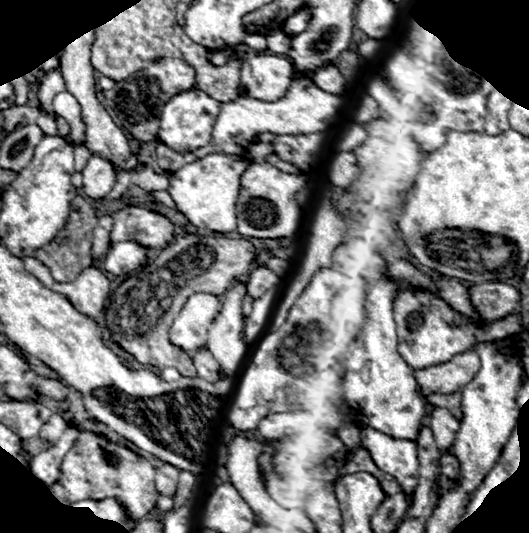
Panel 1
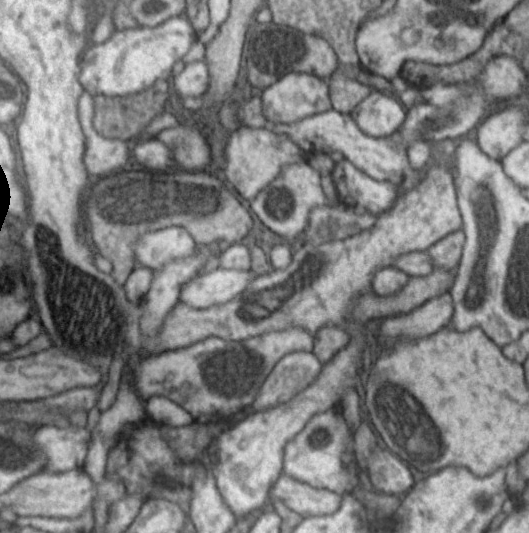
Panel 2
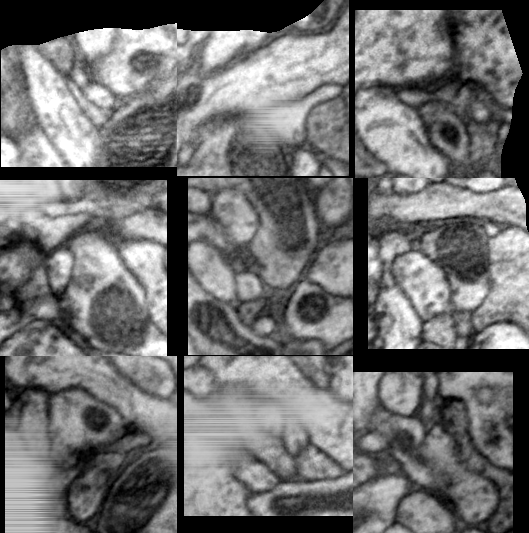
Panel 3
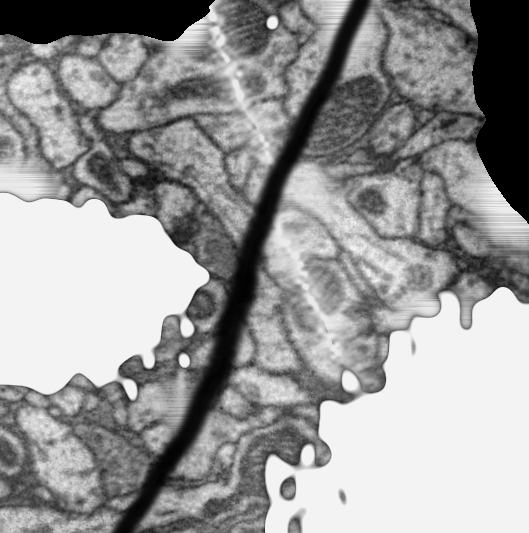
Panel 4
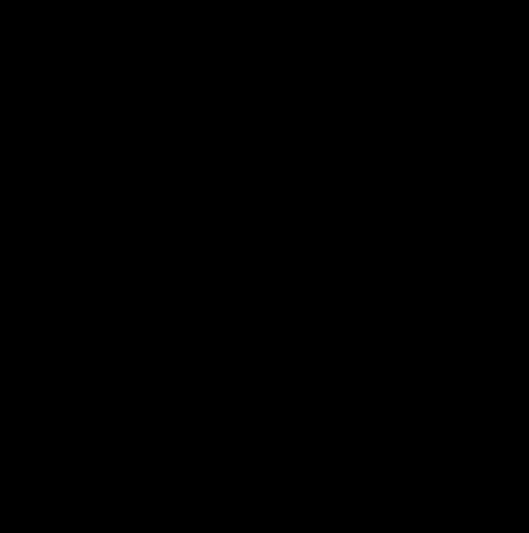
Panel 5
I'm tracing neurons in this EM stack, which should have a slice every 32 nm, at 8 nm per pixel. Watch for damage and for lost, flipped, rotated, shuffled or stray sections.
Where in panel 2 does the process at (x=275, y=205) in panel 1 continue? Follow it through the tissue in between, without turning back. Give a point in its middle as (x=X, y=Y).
(x=285, y=206)

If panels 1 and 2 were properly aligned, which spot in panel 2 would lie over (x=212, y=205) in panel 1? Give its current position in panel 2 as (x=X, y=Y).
(x=252, y=170)

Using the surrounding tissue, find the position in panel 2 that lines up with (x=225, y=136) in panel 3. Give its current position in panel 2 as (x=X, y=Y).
(x=95, y=219)

